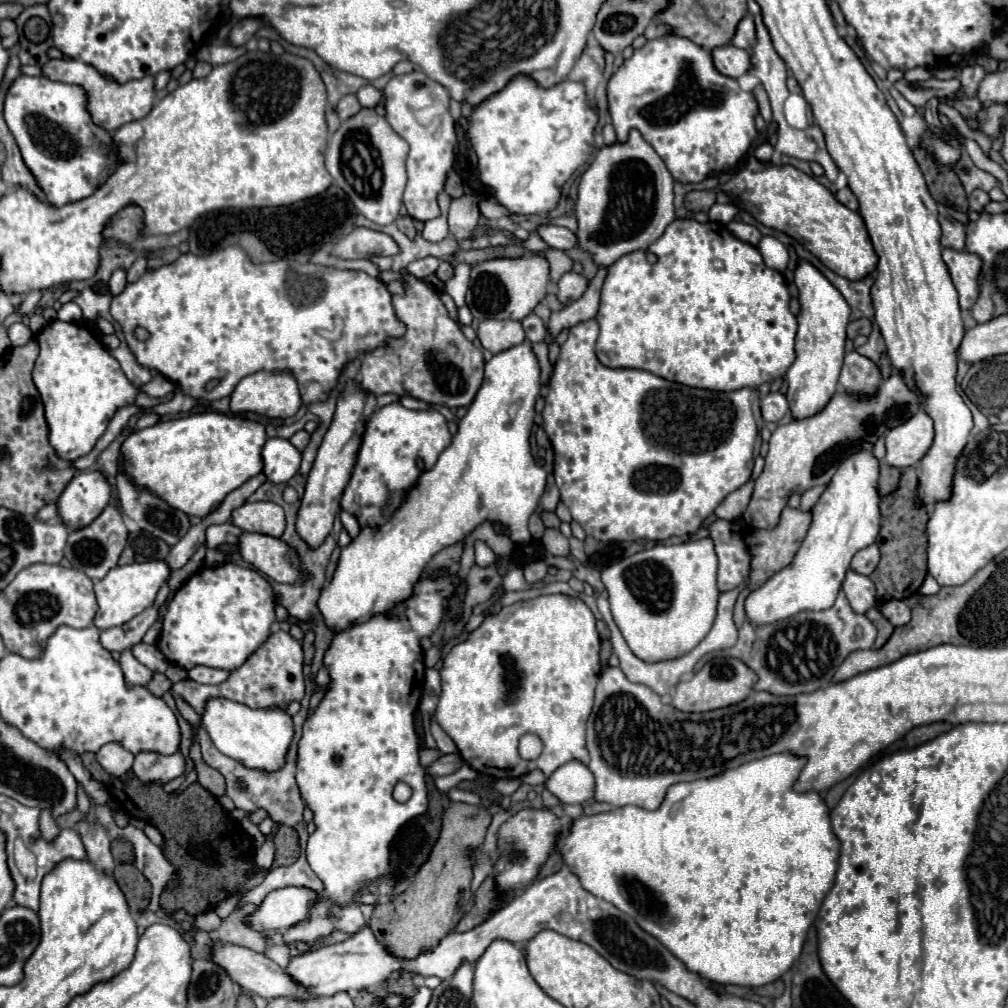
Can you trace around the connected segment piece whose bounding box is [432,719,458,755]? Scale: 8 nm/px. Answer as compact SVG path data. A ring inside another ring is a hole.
M432 719L432 735L434 735L434 739L436 739L436 747L438 747L438 751L440 753L444 753L444 755L458 755L458 749L456 749L456 745L454 745L454 741L440 729L440 725Z

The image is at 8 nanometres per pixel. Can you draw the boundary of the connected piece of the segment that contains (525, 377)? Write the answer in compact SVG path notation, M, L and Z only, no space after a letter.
M530 341L496 353L486 363L484 383L476 399L468 407L466 415L460 419L458 433L454 435L452 443L442 451L436 465L424 471L418 477L416 485L408 489L404 501L392 513L390 521L380 527L362 527L358 537L354 537L350 545L342 547L332 581L324 585L318 599L318 611L332 633L340 633L354 625L360 625L372 615L384 613L396 603L408 599L412 593L412 585L418 581L428 561L444 547L464 541L484 521L508 527L516 545L528 545L532 541L528 531L528 519L534 513L538 499L546 487L546 471L534 463L528 443L538 393L540 367L530 349Z

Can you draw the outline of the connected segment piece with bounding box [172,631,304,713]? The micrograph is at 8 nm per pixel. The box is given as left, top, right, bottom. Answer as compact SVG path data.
M284 631L272 633L238 669L230 671L230 677L220 685L200 685L192 679L184 679L180 683L174 683L172 695L184 697L196 713L204 711L204 705L210 697L224 697L238 701L242 705L264 709L264 707L286 707L290 701L300 701L304 695L304 675L302 675L302 663L304 653L300 641L292 639Z

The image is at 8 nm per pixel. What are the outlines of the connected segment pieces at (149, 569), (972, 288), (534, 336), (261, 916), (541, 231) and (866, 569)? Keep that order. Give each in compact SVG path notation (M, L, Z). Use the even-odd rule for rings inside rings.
M146 561L146 563L114 567L104 579L100 579L94 585L98 613L96 613L96 619L92 625L98 627L100 631L104 631L104 629L128 623L132 617L136 617L138 613L142 613L146 607L150 607L154 603L154 597L156 597L160 585L168 579L168 573L170 573L170 569L164 561Z
M942 249L942 259L960 295L960 309L970 309L978 297L978 273L982 267L980 257L966 251Z
M530 313L530 315L522 321L522 327L524 327L526 337L528 337L530 341L544 341L544 339L546 339L546 327L544 327L544 321L542 321L538 315Z
M282 887L268 893L260 907L244 917L244 923L254 931L290 929L308 921L310 911L318 901L320 895L310 887Z
M538 225L536 233L544 243L548 243L554 249L572 249L576 245L576 235L570 233L570 229L556 227L556 225Z
M868 545L868 547L860 549L860 551L852 557L852 565L850 565L850 567L852 567L856 573L870 575L870 573L876 569L878 561L880 561L880 551L878 551L878 547L876 547L876 545Z

